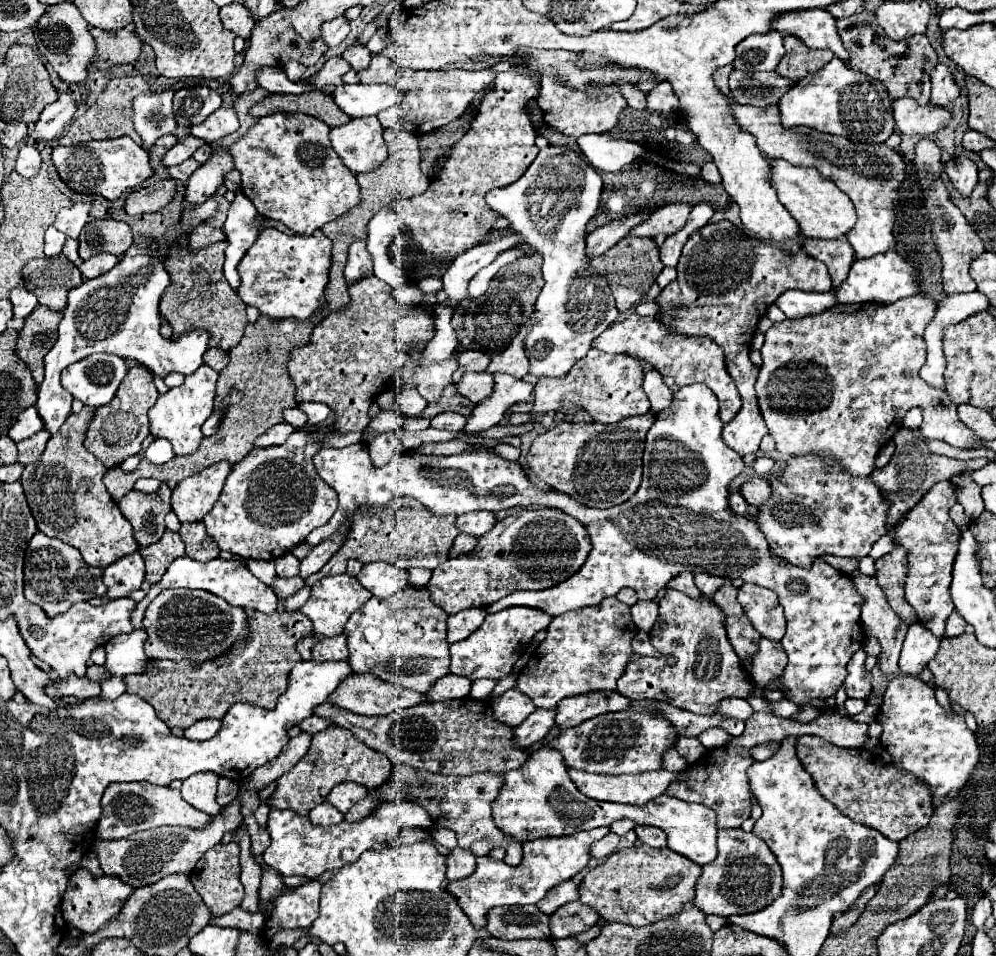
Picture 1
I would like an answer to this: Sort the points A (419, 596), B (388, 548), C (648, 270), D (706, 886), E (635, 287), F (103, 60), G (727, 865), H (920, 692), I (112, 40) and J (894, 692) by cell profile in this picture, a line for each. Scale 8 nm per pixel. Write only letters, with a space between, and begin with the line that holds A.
A
B
C E
D G
F I
H J

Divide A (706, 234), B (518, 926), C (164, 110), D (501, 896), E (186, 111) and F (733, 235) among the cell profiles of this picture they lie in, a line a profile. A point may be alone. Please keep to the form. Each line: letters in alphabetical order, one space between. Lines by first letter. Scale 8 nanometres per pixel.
A F
B
C
D
E

